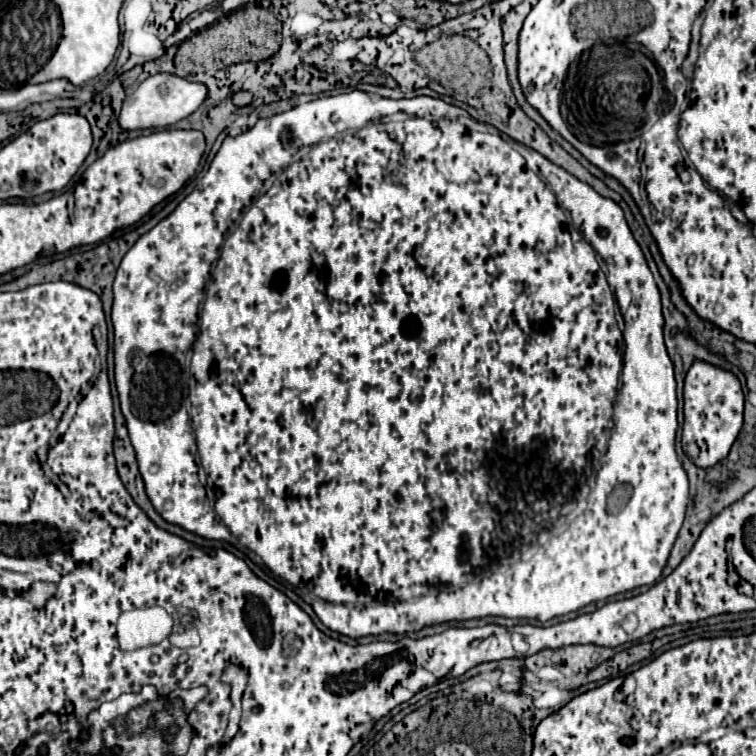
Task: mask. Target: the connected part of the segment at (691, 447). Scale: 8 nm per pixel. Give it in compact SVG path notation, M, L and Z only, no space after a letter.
M695 360L685 376L683 448L700 468L713 467L726 458L743 426L743 390L739 378L715 364Z

